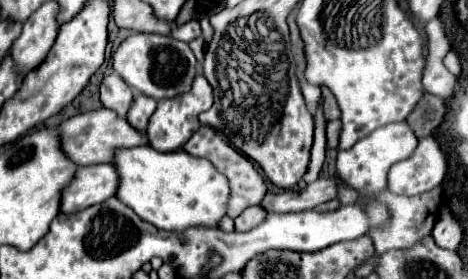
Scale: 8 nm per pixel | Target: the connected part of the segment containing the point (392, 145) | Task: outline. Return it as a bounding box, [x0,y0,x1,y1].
[336,121,418,197]

